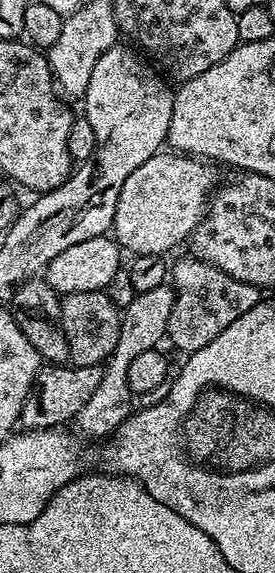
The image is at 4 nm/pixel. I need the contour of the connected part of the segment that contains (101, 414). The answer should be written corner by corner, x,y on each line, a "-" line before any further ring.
163,285
156,289
137,292
132,303
121,308
120,337
116,341
114,354
102,367
100,385
97,385
95,393
72,420
73,426
78,426
88,438
94,439
97,435
109,436
132,414
132,406
130,407
132,392
128,385
128,369
132,366
132,361
140,357
140,353
153,351
159,346
158,342
163,342
168,317
172,317
173,304
173,286

